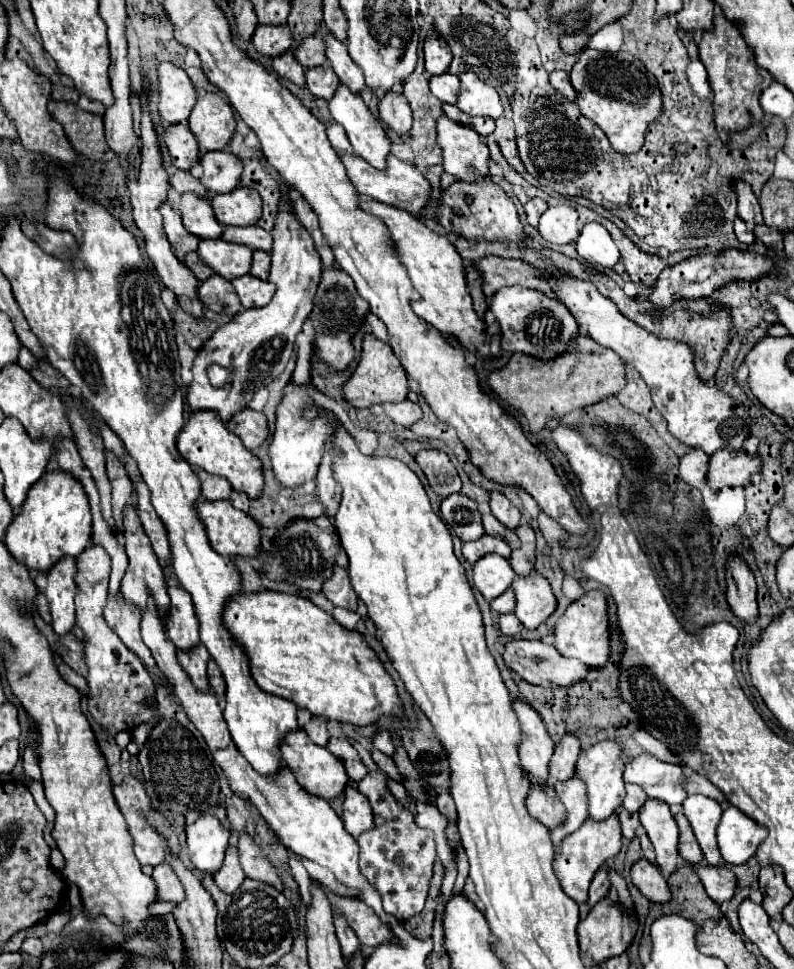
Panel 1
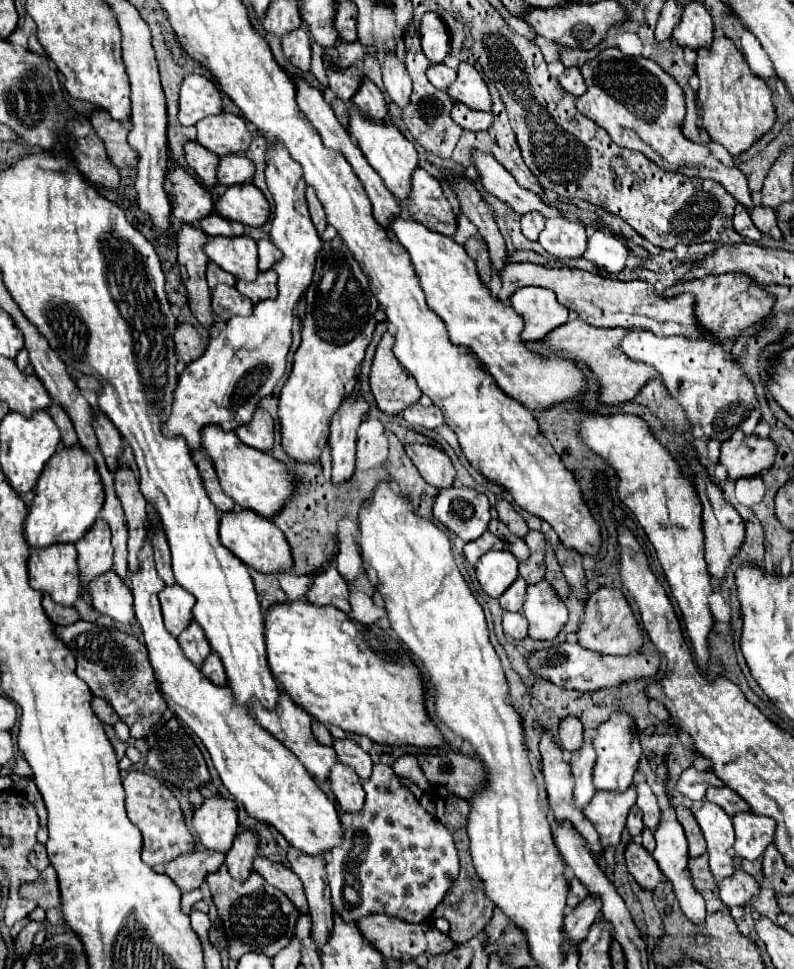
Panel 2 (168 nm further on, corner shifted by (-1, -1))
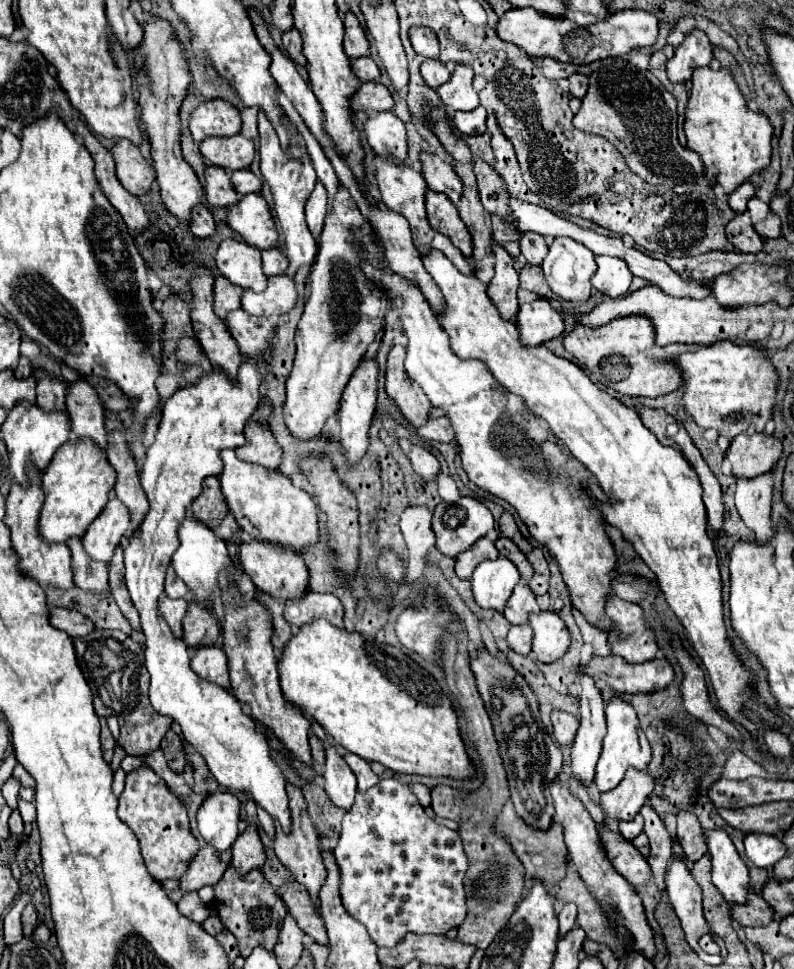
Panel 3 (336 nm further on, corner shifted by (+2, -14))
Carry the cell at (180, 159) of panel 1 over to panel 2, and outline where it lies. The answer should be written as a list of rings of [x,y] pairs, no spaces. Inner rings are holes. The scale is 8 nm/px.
[[[189,141],[189,143],[185,143],[185,159],[187,159],[187,165],[199,175],[203,185],[207,185],[207,187],[219,185],[219,181],[217,181],[219,157],[215,153],[207,151],[197,141]]]

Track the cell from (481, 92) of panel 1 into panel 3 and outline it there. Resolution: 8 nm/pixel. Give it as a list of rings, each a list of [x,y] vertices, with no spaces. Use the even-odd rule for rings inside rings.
[[[456,64],[456,70],[454,70],[452,78],[436,90],[438,96],[442,98],[442,102],[452,112],[456,112],[456,110],[464,110],[464,112],[474,110],[480,104],[478,94],[472,88],[472,78],[474,78],[472,68],[468,68],[464,64]]]

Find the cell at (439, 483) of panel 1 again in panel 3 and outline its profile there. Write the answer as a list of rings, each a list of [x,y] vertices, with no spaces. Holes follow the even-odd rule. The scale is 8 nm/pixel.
[[[400,440],[402,452],[408,456],[412,462],[412,470],[426,482],[432,482],[440,474],[440,462],[436,460],[434,454],[430,454],[426,448],[412,444],[410,440]]]

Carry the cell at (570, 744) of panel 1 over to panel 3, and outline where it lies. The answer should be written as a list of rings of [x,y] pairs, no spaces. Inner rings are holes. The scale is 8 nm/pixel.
[[[552,712],[552,726],[554,726],[556,742],[560,746],[572,746],[578,732],[578,718],[566,712]]]

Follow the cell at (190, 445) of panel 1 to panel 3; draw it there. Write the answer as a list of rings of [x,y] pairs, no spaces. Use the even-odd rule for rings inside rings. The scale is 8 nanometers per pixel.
[[[222,450],[222,494],[228,504],[230,514],[236,518],[238,526],[250,536],[272,540],[280,546],[302,548],[318,538],[316,504],[302,490],[292,484],[292,480],[276,470],[268,470],[260,464],[250,464],[240,460],[234,450]]]

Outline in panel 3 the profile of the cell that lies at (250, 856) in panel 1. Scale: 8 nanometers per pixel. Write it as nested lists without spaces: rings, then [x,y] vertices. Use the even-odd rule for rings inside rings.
[[[288,882],[278,890],[278,896],[282,898],[282,902],[288,908],[288,914],[292,914],[292,918],[296,920],[298,928],[304,934],[314,938],[318,944],[328,944],[324,922],[322,922],[320,914],[312,908],[310,896],[302,884]]]

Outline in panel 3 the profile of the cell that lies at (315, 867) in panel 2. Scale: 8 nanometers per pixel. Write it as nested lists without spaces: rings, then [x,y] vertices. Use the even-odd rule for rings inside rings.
[[[288,784],[288,796],[290,796],[290,812],[292,812],[292,832],[286,836],[278,826],[276,826],[276,840],[274,840],[274,852],[278,856],[278,860],[292,872],[294,880],[304,884],[308,894],[310,894],[310,900],[314,904],[314,908],[318,910],[320,906],[320,898],[318,898],[318,892],[320,892],[320,886],[324,884],[326,880],[326,866],[324,866],[324,858],[322,858],[322,850],[320,850],[320,838],[314,830],[314,824],[312,820],[308,818],[308,812],[306,812],[306,802],[304,802],[304,796],[302,796],[302,790]]]

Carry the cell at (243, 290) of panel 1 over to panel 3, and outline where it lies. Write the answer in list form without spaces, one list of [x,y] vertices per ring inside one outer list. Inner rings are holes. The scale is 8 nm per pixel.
[[[286,276],[268,278],[268,288],[260,294],[244,290],[242,308],[254,316],[280,316],[286,314],[296,302],[294,282]]]

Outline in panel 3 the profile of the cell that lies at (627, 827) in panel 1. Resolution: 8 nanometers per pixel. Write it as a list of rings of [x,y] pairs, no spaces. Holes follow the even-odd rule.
[[[640,814],[630,822],[620,822],[620,834],[626,840],[634,840],[640,832],[642,832],[642,816]]]

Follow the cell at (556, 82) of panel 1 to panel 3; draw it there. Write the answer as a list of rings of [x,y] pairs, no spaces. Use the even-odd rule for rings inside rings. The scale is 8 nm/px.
[[[572,74],[572,76],[568,78],[568,82],[570,82],[570,96],[572,96],[572,98],[582,100],[582,98],[586,96],[588,78],[586,78],[584,74]]]

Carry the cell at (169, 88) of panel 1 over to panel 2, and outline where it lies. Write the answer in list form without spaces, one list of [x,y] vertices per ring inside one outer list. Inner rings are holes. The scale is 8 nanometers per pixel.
[[[187,75],[181,85],[179,121],[189,127],[209,115],[221,113],[221,91],[203,75]]]

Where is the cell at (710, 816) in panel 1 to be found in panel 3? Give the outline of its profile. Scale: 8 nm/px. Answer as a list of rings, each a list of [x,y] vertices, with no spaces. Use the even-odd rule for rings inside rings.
[[[706,830],[706,844],[712,858],[712,882],[732,904],[744,904],[750,890],[746,864],[740,860],[730,836],[724,830]]]

